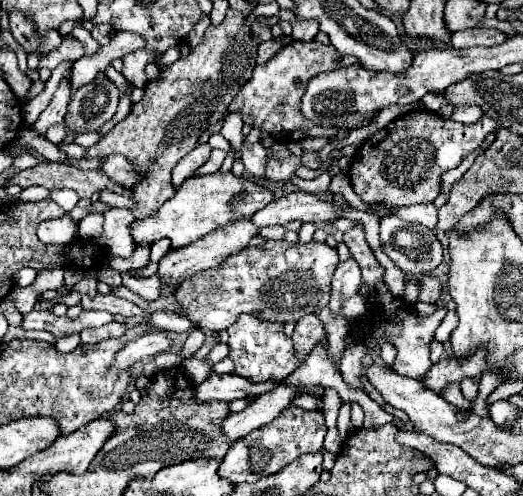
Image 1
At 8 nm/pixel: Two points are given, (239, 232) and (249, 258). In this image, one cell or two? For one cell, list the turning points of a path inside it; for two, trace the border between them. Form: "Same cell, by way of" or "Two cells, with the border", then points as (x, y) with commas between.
Two cells, with the border (180, 285), (186, 283), (196, 273), (216, 268), (229, 256), (244, 250), (249, 245), (249, 242), (259, 235)

